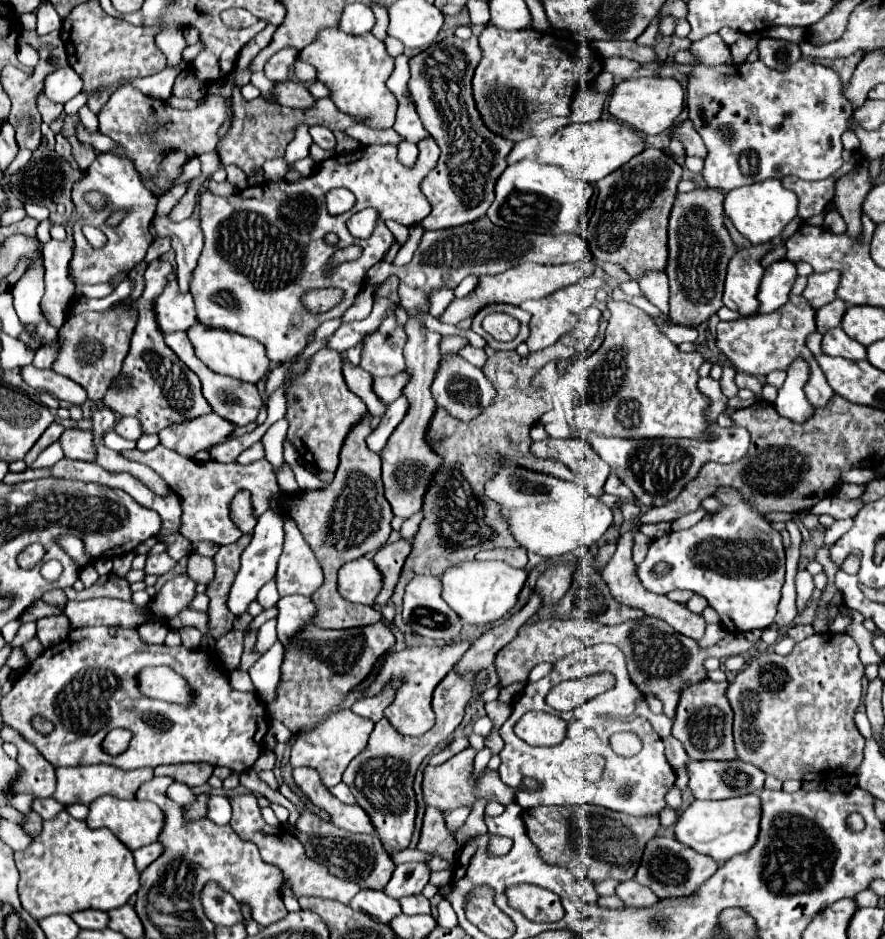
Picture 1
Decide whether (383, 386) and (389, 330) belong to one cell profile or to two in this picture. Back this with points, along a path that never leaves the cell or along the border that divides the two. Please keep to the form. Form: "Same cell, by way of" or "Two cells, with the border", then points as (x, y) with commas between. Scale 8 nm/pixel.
Two cells, with the border (373, 377), (394, 376), (398, 375), (398, 373), (403, 373), (406, 370)

